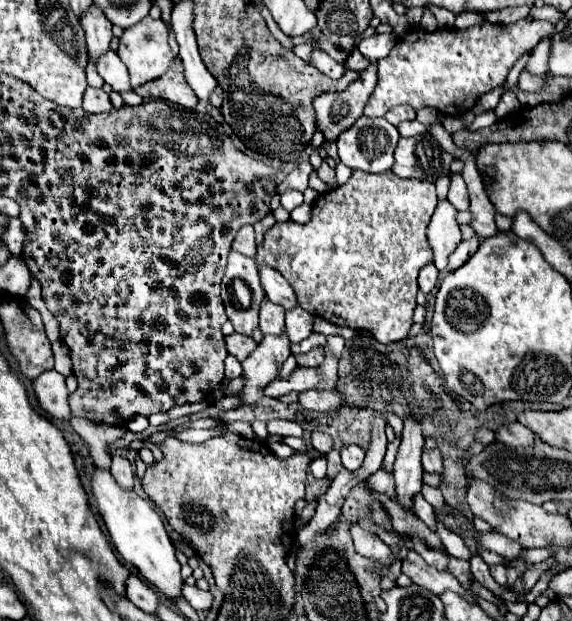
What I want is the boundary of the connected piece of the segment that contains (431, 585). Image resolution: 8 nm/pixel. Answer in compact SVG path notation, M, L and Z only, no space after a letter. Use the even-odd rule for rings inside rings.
M409 551L409 553L407 553L407 557L405 557L405 561L403 561L403 573L405 573L407 577L411 577L413 583L425 587L427 591L431 591L431 593L435 593L435 595L441 595L445 589L451 589L451 591L459 593L461 597L465 597L465 599L469 599L469 601L475 601L475 599L471 599L471 597L461 589L461 585L457 583L457 579L455 579L451 573L447 573L447 571L437 571L437 569L429 567L429 565L423 561L423 557L419 557L419 553L415 553L415 551Z

